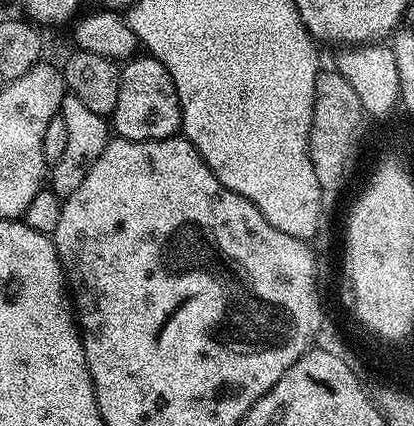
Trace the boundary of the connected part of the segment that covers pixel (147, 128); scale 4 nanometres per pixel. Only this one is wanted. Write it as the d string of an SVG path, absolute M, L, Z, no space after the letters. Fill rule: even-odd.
M136 56L122 67L117 88L117 108L113 108L109 122L118 137L134 142L173 138L180 133L183 110L179 107L177 88L165 64L150 56Z

